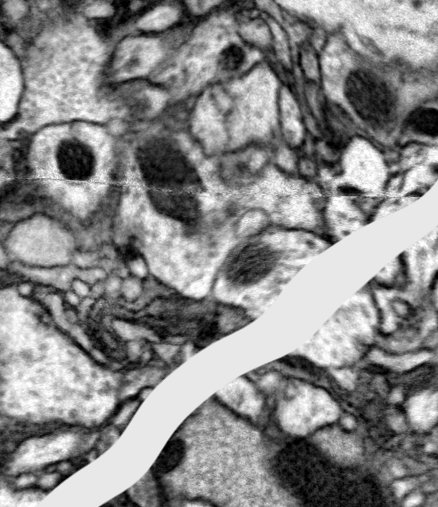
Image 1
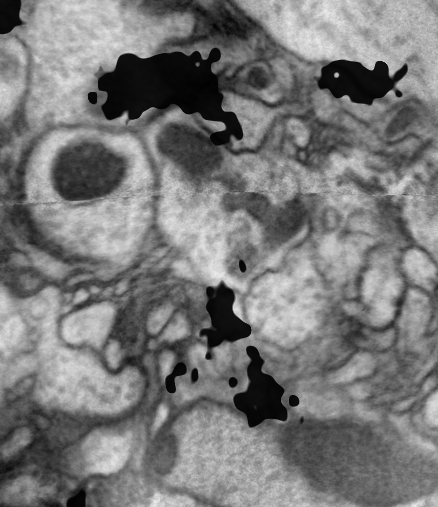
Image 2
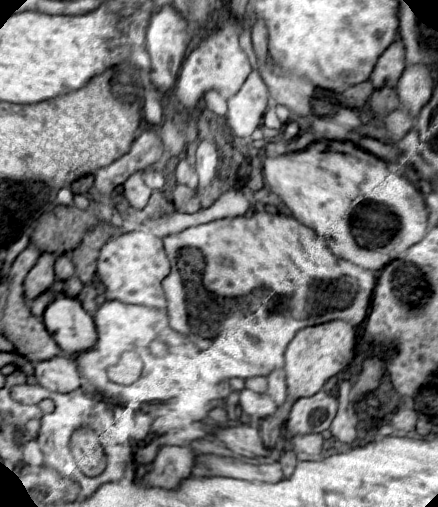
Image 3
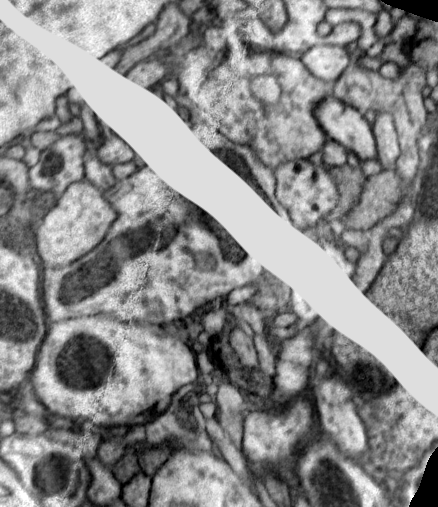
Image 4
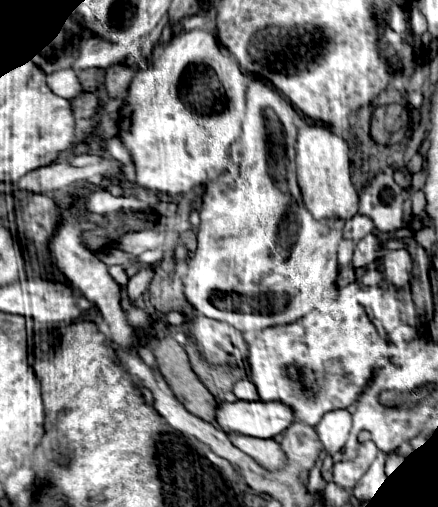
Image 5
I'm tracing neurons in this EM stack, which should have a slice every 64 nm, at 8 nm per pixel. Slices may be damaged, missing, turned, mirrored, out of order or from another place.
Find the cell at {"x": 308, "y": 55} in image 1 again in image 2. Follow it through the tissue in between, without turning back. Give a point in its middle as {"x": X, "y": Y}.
{"x": 325, "y": 107}

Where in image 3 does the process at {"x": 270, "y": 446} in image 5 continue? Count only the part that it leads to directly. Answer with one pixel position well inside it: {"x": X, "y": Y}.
{"x": 38, "y": 278}

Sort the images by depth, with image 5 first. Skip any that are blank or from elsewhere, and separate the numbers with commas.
5, 4, 3, 2, 1

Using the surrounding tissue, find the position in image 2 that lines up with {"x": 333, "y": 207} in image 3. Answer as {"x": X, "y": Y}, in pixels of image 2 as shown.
{"x": 109, "y": 209}

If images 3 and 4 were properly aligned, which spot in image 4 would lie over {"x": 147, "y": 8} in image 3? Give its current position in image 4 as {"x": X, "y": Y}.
{"x": 377, "y": 457}

